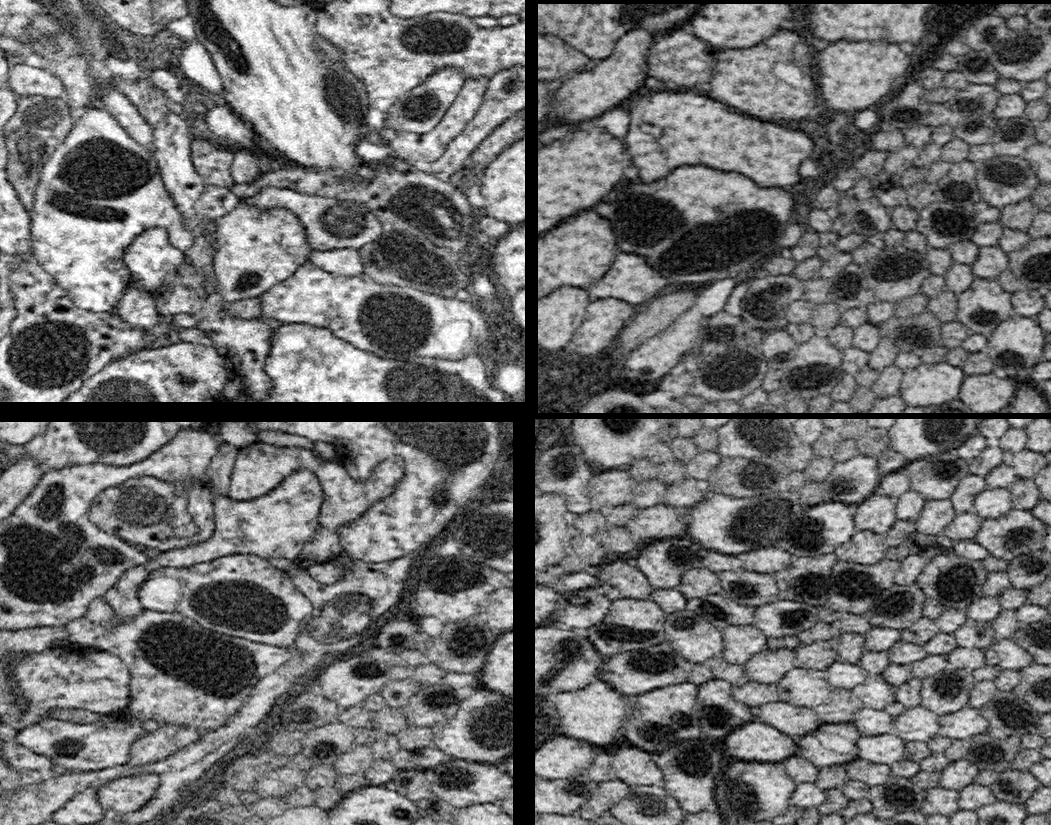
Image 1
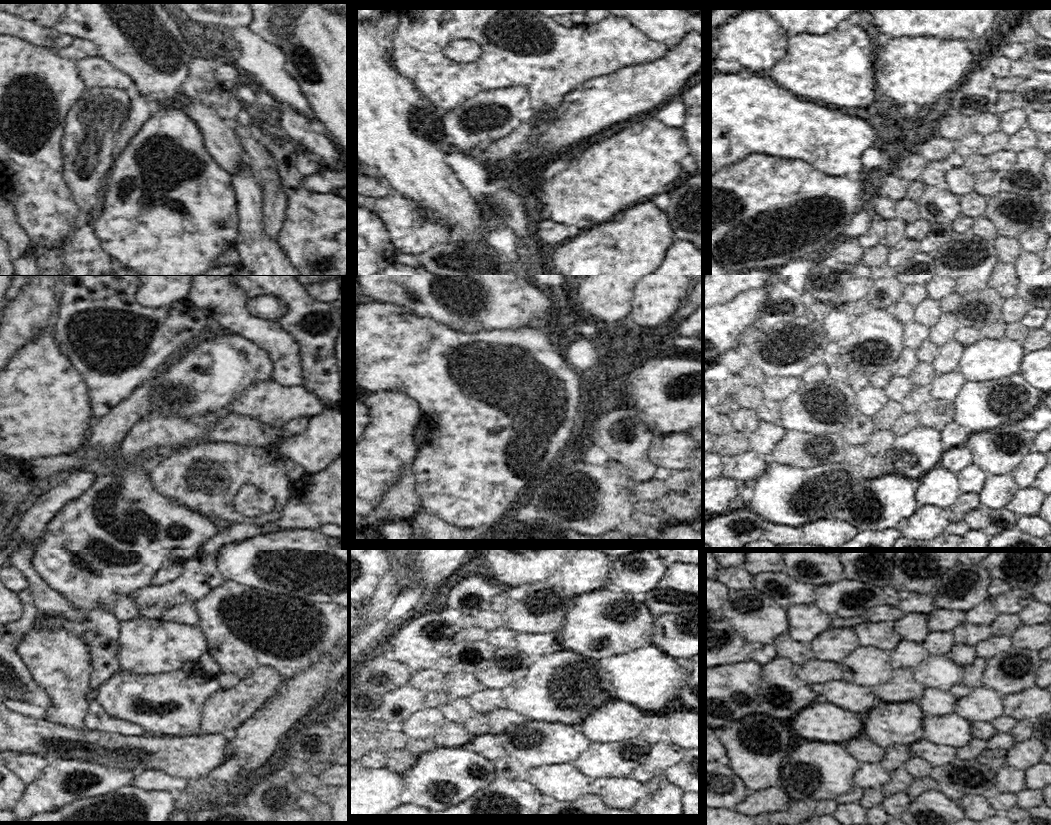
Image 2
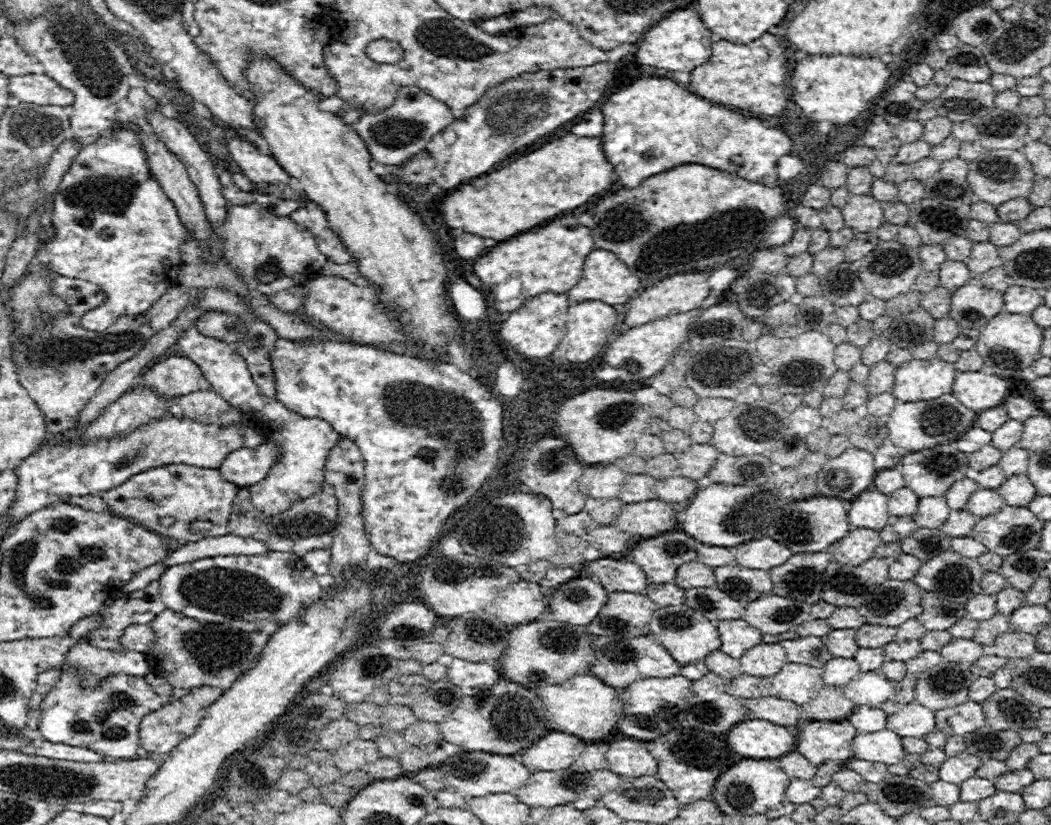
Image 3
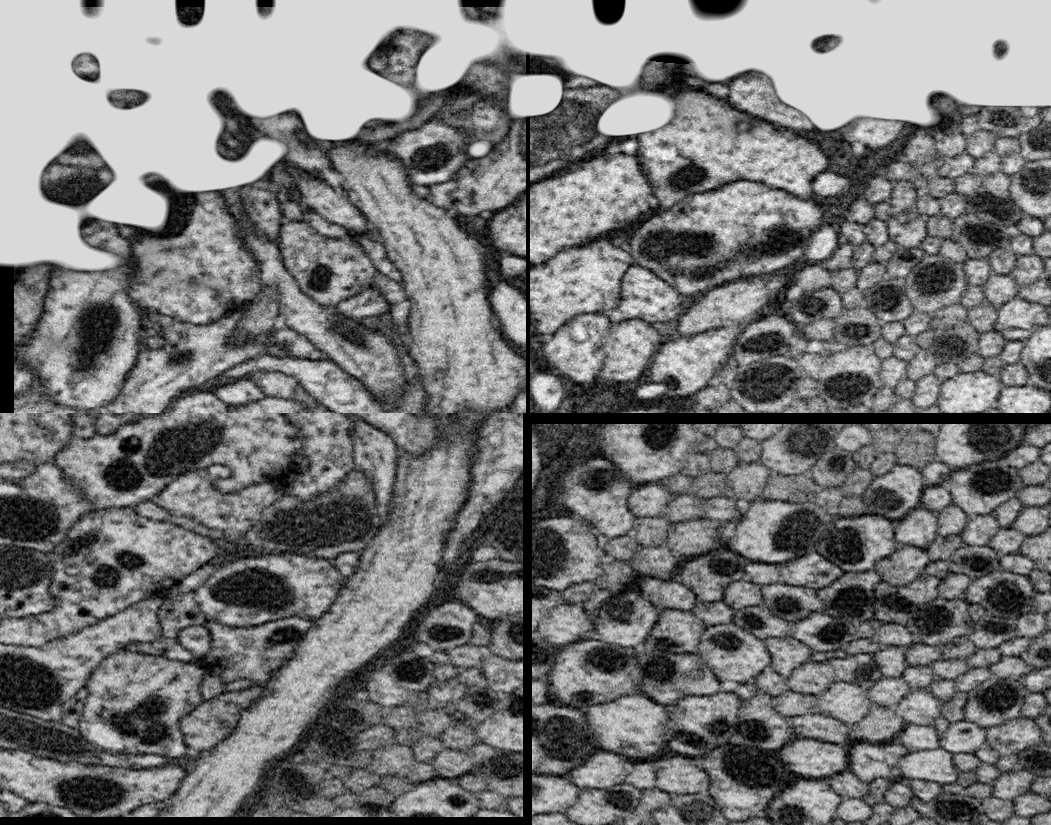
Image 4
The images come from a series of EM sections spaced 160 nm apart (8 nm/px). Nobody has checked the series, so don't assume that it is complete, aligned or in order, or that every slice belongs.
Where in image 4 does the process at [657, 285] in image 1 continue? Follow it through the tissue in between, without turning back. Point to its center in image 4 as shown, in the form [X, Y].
[644, 296]

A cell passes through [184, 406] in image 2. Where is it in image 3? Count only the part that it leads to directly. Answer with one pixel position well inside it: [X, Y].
[177, 376]

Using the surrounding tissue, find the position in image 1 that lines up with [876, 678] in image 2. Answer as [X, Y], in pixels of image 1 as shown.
[814, 699]

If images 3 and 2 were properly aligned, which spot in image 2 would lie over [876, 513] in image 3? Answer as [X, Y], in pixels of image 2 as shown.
[945, 492]

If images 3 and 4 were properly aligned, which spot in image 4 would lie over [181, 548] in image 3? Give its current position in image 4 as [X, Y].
[219, 552]

